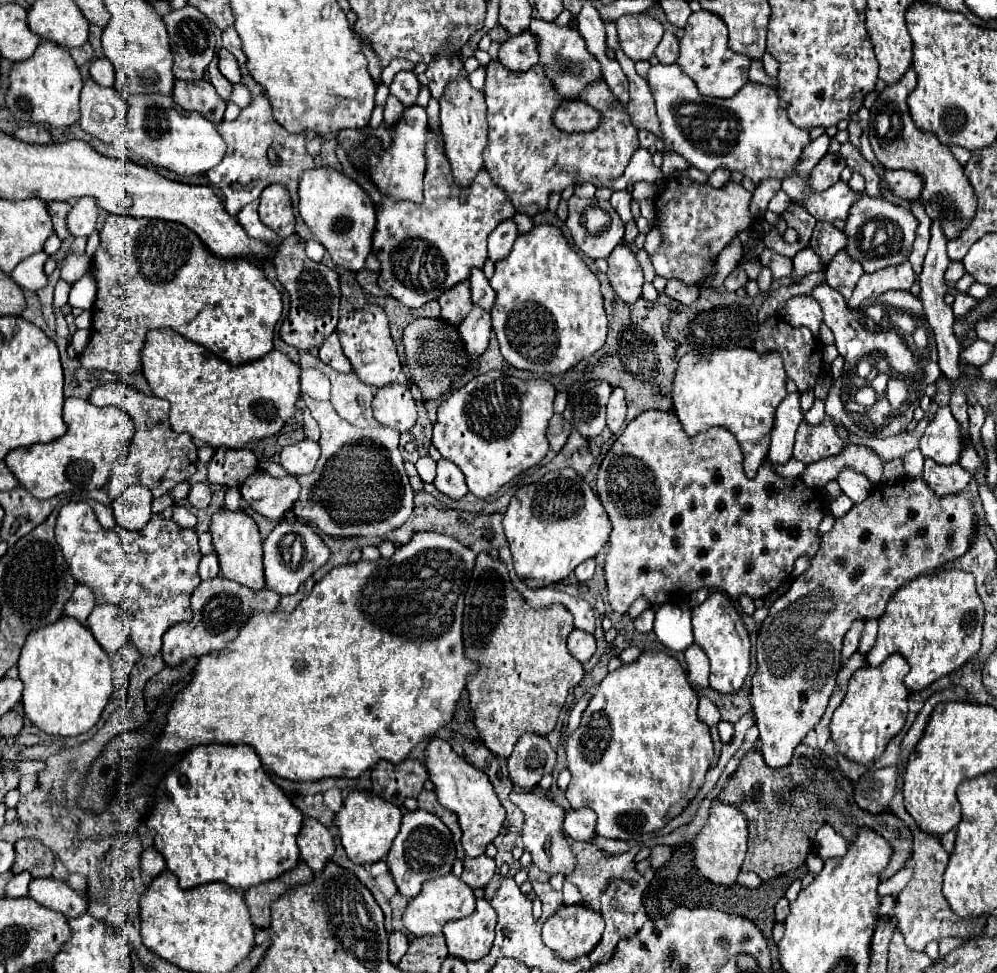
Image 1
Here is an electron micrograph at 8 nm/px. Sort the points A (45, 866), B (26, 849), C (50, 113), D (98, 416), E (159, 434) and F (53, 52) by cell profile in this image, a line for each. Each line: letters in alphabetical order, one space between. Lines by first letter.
A B
C F
D
E

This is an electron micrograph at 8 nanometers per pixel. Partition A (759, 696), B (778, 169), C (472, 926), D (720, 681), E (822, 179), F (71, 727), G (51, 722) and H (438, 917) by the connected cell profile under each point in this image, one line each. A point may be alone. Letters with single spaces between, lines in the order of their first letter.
A
B
C
D
E
F G
H

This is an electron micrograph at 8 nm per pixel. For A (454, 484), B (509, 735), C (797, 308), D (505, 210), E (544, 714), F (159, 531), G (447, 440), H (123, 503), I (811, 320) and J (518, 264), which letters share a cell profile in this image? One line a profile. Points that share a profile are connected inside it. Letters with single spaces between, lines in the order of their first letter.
A
B E
C I
D
F
G
H
J

